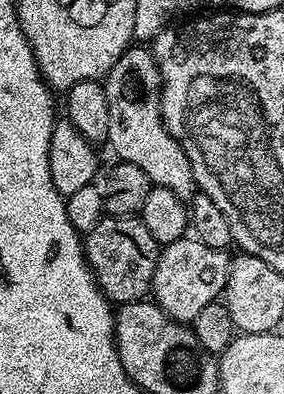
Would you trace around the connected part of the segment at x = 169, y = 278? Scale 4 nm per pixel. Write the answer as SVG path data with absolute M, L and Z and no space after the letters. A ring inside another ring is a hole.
M183 237L165 244L158 252L158 264L150 286L153 302L163 307L177 323L193 324L204 305L215 302L225 292L232 258L229 250L208 249L193 237Z

